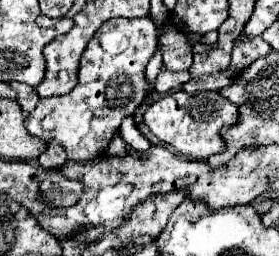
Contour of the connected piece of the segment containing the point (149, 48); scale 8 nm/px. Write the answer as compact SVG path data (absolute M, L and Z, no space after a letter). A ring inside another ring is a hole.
M148 16L138 20L112 18L104 22L82 56L76 88L64 96L40 98L36 110L24 120L26 130L46 144L58 142L68 162L86 164L96 160L108 148L112 130L118 130L122 118L136 112L138 104L144 100L148 90L144 70L156 46L156 26Z

